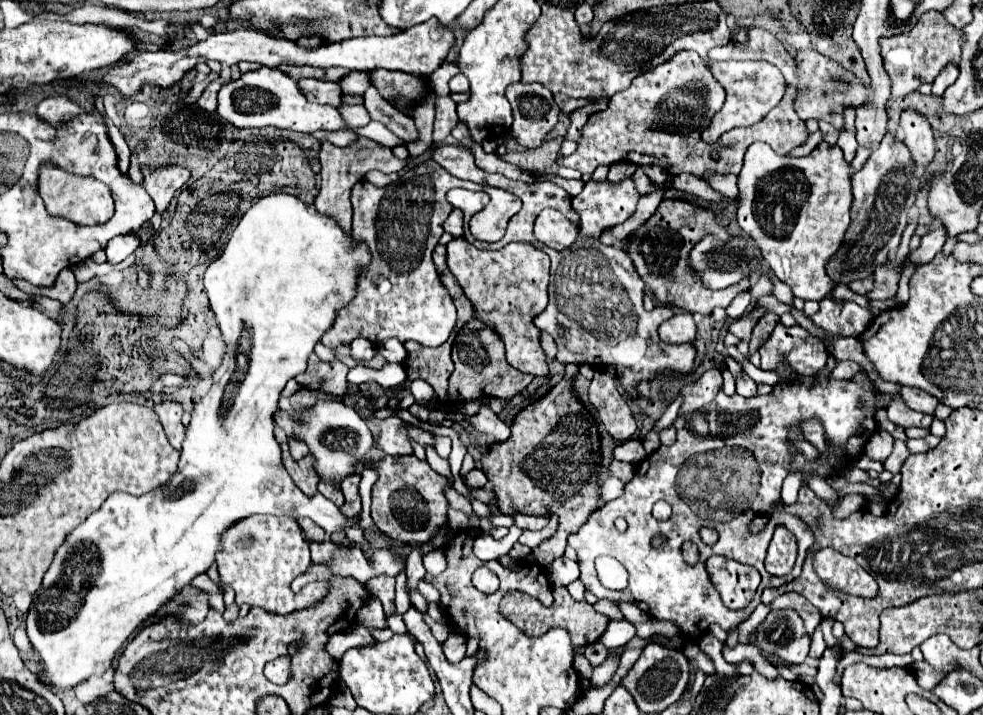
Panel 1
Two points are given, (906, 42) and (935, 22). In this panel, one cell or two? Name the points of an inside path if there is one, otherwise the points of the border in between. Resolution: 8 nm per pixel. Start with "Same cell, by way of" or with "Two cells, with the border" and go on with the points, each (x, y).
Same cell, by way of (923, 34)

